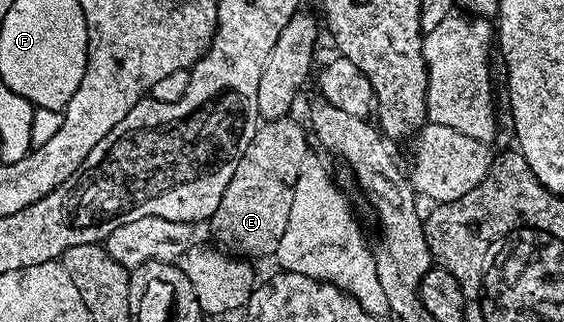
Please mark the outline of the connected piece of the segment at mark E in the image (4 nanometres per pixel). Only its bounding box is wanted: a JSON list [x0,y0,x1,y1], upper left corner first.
[207,115,309,258]

